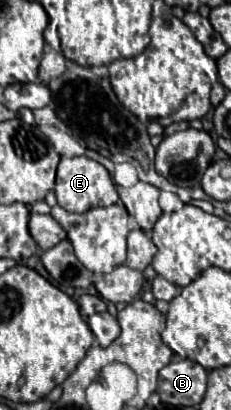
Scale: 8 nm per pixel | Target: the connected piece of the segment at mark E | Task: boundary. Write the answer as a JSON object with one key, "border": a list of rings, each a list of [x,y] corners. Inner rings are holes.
{"border":[[[75,156],[75,158],[61,158],[56,170],[54,193],[57,204],[69,212],[87,212],[91,208],[111,206],[119,200],[115,184],[99,162],[87,158],[87,156]]]}

